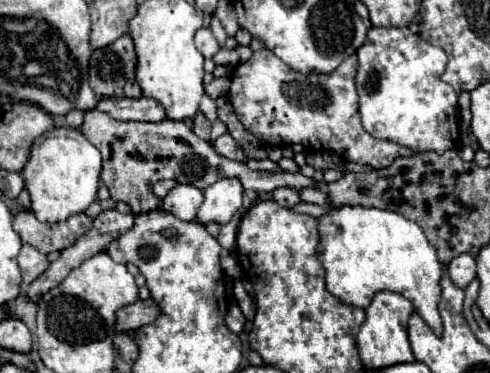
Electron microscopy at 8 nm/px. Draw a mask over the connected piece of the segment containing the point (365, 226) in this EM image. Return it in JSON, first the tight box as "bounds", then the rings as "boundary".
{"bounds":[317,205,445,335],"boundary":[[[341,205],[341,207],[331,207],[329,213],[317,217],[317,231],[319,231],[317,253],[325,269],[325,289],[333,297],[341,299],[343,303],[365,309],[367,303],[371,301],[371,295],[375,295],[375,291],[395,291],[407,297],[413,303],[415,311],[419,311],[425,323],[435,331],[435,335],[439,335],[439,331],[443,329],[437,311],[439,279],[445,269],[439,263],[435,249],[429,245],[427,237],[423,235],[417,223],[411,223],[409,219],[405,219],[395,211],[383,211],[383,209],[361,207],[361,205]]]}

